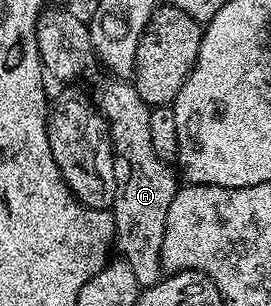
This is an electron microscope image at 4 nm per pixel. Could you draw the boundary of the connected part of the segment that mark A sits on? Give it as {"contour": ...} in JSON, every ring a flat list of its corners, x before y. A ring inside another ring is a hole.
{"contour":[[106,78,96,81,93,103,107,121,114,156,121,164,121,178,113,202,113,230,117,251,119,247,118,254,133,269,140,288,152,287,161,278,159,254,161,241,165,237,169,201,173,201,177,190,176,172,161,162,157,153,153,153,153,141,149,134,151,108,145,101,141,101,134,82,126,78]]}

